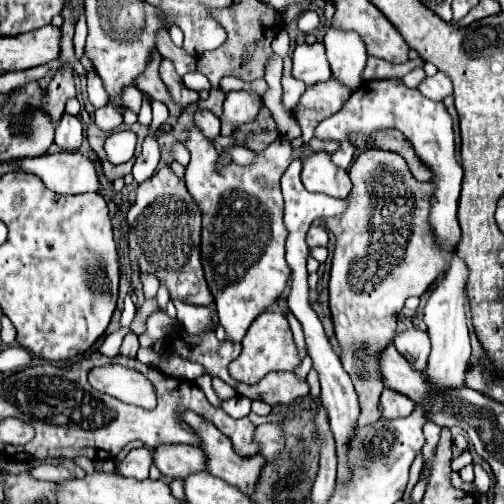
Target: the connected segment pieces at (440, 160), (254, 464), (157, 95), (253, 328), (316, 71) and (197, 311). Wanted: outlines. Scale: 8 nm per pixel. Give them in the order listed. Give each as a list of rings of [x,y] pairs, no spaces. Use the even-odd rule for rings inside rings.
[[[372,80],[362,82],[358,90],[352,92],[344,108],[334,114],[332,118],[320,122],[314,130],[314,136],[320,140],[336,140],[340,148],[332,154],[332,160],[340,168],[348,168],[356,146],[350,142],[350,134],[372,134],[376,130],[388,130],[396,128],[406,138],[410,138],[416,154],[424,164],[428,164],[430,170],[434,170],[432,182],[436,184],[436,192],[432,196],[432,208],[430,208],[430,224],[438,236],[438,244],[456,250],[456,244],[460,242],[460,226],[456,218],[458,210],[458,196],[460,196],[460,182],[462,182],[462,166],[456,162],[454,154],[454,130],[452,130],[452,118],[446,112],[442,102],[432,102],[430,98],[422,96],[420,90],[404,86],[402,80]]]
[[[184,412],[184,422],[186,424],[190,424],[192,428],[194,428],[194,432],[200,436],[200,440],[202,440],[202,450],[206,452],[206,456],[208,456],[208,472],[212,474],[212,476],[218,476],[218,478],[222,478],[224,482],[228,482],[228,484],[232,484],[232,486],[238,486],[244,494],[254,494],[256,492],[256,486],[258,486],[258,480],[260,480],[260,472],[262,472],[262,468],[266,466],[266,458],[264,456],[252,456],[252,458],[240,458],[234,450],[232,450],[232,444],[228,442],[228,438],[224,438],[224,434],[216,428],[216,426],[212,426],[212,422],[208,422],[208,420],[204,420],[204,418],[200,418],[198,414],[194,414],[194,412]]]
[[[154,52],[152,62],[150,62],[148,68],[144,70],[144,74],[136,80],[136,86],[138,86],[138,90],[150,94],[154,100],[164,102],[172,116],[180,116],[183,110],[172,100],[165,84],[162,84],[160,76],[158,76],[158,66],[160,66],[160,62],[162,62],[162,56],[160,56],[158,52]]]
[[[276,312],[260,314],[247,330],[242,340],[242,346],[241,354],[229,364],[228,372],[234,380],[238,380],[242,384],[248,384],[248,386],[260,382],[270,372],[282,372],[282,370],[294,372],[300,364],[298,350],[296,350],[288,320],[282,314],[276,314]]]
[[[300,44],[292,54],[292,78],[304,82],[306,86],[326,82],[332,78],[324,44]]]
[[[176,302],[174,306],[178,310],[178,322],[188,334],[202,334],[212,326],[212,310],[200,308],[200,306],[188,306],[184,302]]]

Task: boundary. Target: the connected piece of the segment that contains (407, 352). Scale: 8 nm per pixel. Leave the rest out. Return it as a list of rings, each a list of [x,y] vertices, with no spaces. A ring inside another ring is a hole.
[[[416,328],[406,330],[394,338],[394,346],[406,360],[410,360],[416,366],[416,370],[426,368],[426,358],[430,354],[430,342],[426,332]]]

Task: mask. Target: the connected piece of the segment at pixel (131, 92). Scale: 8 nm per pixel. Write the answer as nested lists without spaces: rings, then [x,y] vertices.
[[[128,86],[128,90],[122,94],[122,98],[124,98],[124,104],[134,112],[134,114],[138,114],[140,112],[140,104],[142,104],[142,94],[134,88],[134,86]]]

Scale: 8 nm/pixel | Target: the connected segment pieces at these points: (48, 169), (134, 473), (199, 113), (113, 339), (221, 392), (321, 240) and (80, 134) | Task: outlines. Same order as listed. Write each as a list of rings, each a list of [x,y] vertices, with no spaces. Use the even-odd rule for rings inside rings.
[[[80,152],[42,154],[36,158],[16,160],[16,164],[24,172],[40,176],[42,182],[58,194],[84,194],[100,190],[94,162]]]
[[[136,448],[136,450],[130,450],[126,460],[122,460],[118,464],[118,472],[126,478],[146,480],[152,464],[154,464],[152,462],[152,450],[150,448]]]
[[[196,110],[194,114],[194,124],[200,128],[200,132],[214,140],[216,136],[220,136],[220,120],[218,116],[214,116],[210,110]]]
[[[124,328],[124,330],[118,330],[118,332],[108,334],[108,336],[102,340],[98,352],[104,354],[104,356],[118,356],[118,350],[120,350],[120,344],[122,344],[122,338],[124,338],[126,332],[132,332],[131,328]]]
[[[212,378],[212,388],[214,388],[214,392],[216,392],[222,400],[230,400],[230,398],[236,396],[236,390],[232,390],[228,384],[220,382],[220,378]]]
[[[314,222],[314,224],[310,226],[310,230],[308,230],[306,244],[308,244],[310,248],[314,248],[314,246],[326,246],[326,244],[328,244],[328,232],[326,232],[320,224]]]
[[[64,112],[60,122],[56,124],[56,138],[54,144],[60,150],[78,150],[84,140],[84,128],[78,116],[70,116]]]

